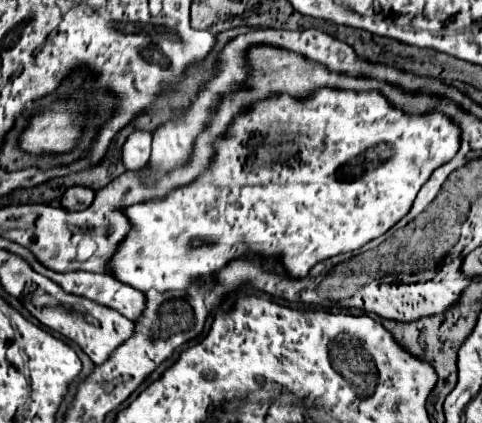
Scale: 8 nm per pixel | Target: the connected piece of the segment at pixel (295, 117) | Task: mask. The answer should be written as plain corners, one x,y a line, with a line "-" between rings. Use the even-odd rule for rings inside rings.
317,89
309,97
308,101
298,101
290,95
280,95
280,97
270,97
264,103
258,103
250,113
244,113
236,116
232,125
228,128
224,135
224,139
220,139
216,143
216,159
210,165
210,169
206,169
194,183
180,187
176,191
172,191
166,199
154,199
148,203
140,203
140,205
132,205
126,209
126,215
132,223
132,233
120,243
110,267
116,275
118,281
132,285
134,289
146,293
148,289
156,289
156,291
176,291
176,289
188,289
196,279
204,279
208,285
214,283
214,273
218,269
222,269
228,261
240,257
246,251
258,251
260,255
280,255
282,263
286,263
286,271
290,273
290,277
304,277
318,261
328,259
332,255
338,253
346,253
346,251
354,251
362,245
366,245
368,241
372,241
374,237
386,233
390,227
394,227
412,207
412,201
416,197
416,193
420,191
420,187
428,181
428,177
432,175
434,169
438,169
440,165
448,163
460,147
460,129
442,113
428,113
428,115
406,115
396,111
396,107
392,107
380,93
370,91
370,93
352,93
352,91
338,91
338,89
-
246,143
266,143
266,147
258,147
258,151
254,151
254,155
250,155
250,151
246,151
-
270,155
282,155
282,159
278,159
278,163
270,163
-
192,235
202,237
206,241
210,241
210,245
202,245
198,249
192,249
188,243
192,239

